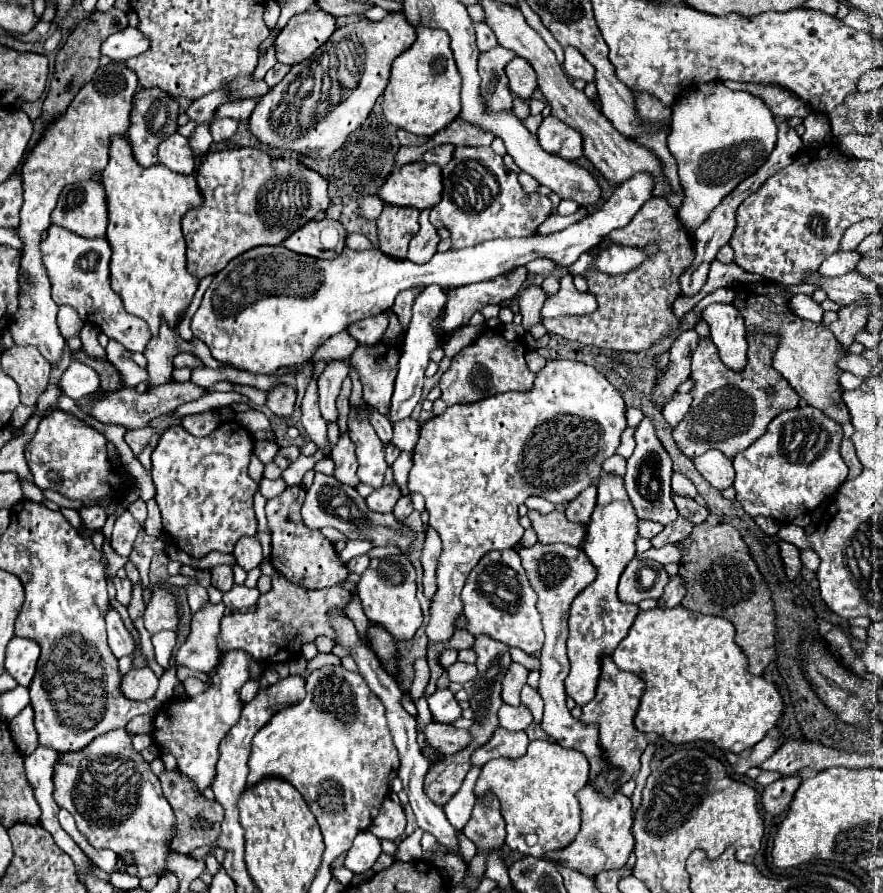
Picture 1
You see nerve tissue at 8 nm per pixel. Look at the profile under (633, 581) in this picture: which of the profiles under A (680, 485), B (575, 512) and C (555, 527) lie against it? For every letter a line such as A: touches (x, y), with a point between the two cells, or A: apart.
A: apart
B: apart
C: apart

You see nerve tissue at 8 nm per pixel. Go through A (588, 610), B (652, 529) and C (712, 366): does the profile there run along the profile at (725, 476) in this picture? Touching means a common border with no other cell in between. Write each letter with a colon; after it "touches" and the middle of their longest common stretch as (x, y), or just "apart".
A: apart
B: apart
C: touches (718, 450)

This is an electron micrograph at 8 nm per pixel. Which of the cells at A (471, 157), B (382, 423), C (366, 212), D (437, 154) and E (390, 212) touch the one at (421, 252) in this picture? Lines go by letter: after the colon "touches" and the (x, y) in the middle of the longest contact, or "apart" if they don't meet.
A: touches (430, 221)
B: apart
C: apart
D: apart
E: touches (415, 234)

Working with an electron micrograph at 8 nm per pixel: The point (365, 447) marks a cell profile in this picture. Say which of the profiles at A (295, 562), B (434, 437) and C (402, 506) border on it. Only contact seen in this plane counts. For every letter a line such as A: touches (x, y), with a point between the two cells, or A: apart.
A: apart
B: apart
C: apart

